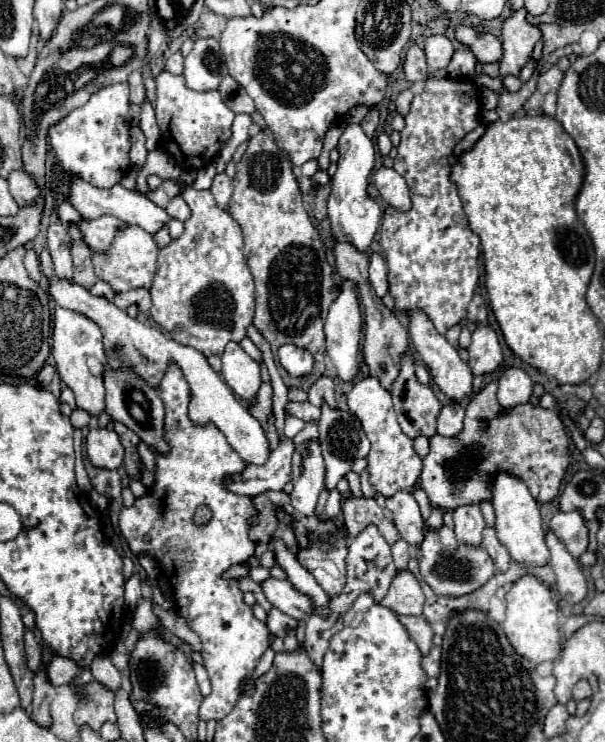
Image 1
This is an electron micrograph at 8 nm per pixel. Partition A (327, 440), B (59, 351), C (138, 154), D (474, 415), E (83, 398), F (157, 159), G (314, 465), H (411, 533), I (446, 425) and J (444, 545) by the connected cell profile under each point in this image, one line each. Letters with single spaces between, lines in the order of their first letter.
A
B E
C
D
F
G
H
I
J

